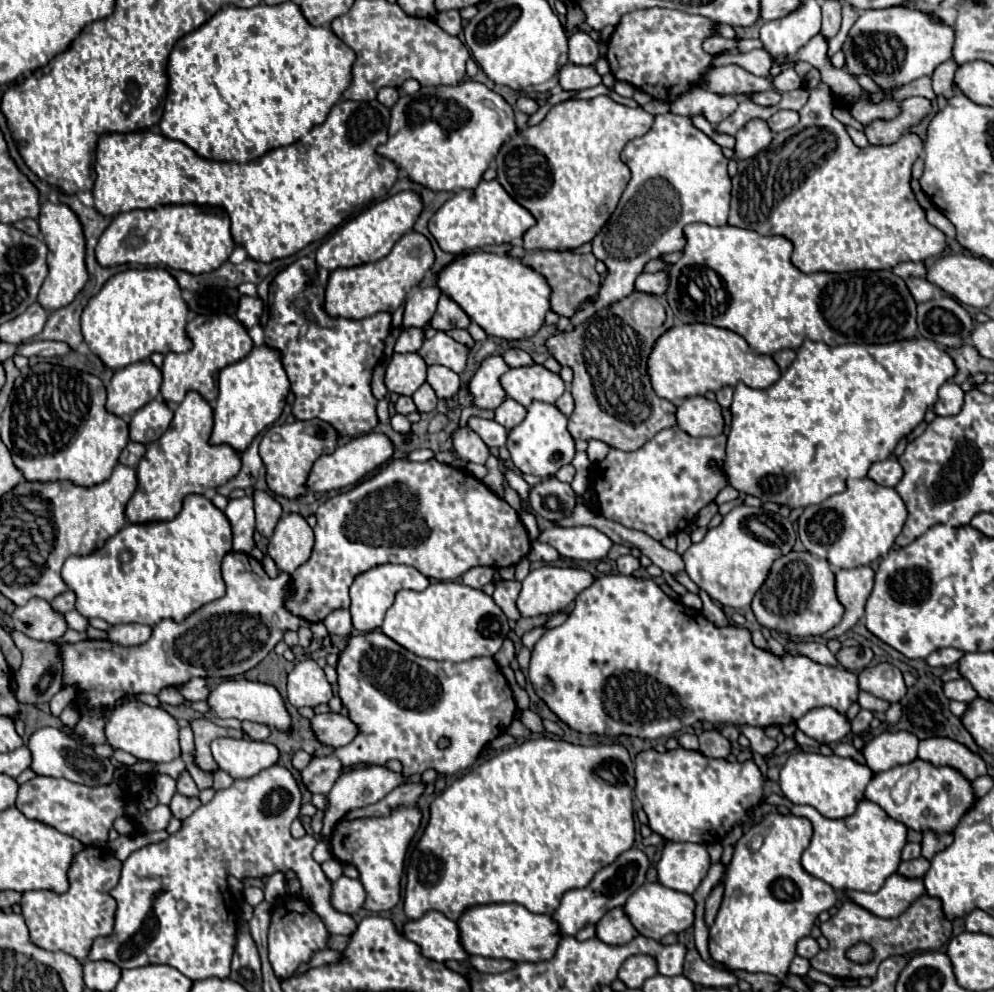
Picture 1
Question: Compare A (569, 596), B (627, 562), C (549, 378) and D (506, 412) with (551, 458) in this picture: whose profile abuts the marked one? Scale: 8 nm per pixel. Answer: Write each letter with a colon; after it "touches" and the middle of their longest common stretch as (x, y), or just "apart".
A: apart
B: apart
C: touches (541, 401)
D: touches (522, 420)

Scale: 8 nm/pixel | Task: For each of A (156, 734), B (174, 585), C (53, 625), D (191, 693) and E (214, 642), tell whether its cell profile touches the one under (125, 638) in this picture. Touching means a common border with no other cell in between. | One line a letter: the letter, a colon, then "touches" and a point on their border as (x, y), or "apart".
A: apart
B: touches (131, 623)
C: apart
D: apart
E: touches (131, 646)

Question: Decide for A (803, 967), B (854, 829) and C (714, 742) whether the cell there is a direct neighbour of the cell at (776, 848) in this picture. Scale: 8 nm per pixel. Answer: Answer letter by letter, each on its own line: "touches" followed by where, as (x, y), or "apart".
A: touches (790, 964)
B: touches (806, 848)
C: apart

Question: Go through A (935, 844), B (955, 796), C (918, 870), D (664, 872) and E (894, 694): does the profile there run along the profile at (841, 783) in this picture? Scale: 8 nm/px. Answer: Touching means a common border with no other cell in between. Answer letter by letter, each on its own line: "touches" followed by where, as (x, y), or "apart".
A: apart
B: touches (866, 786)
C: apart
D: apart
E: apart

